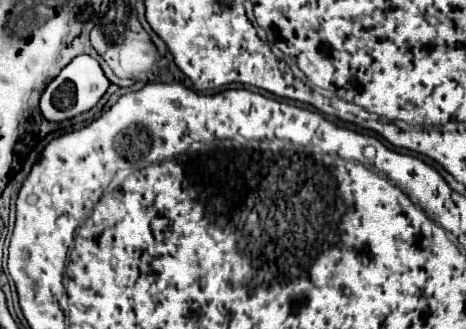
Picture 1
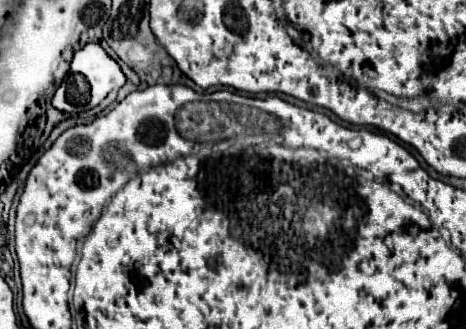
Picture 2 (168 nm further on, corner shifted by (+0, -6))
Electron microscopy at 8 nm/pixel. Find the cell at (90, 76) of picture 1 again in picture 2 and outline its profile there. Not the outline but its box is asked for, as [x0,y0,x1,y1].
[52,43,126,115]

